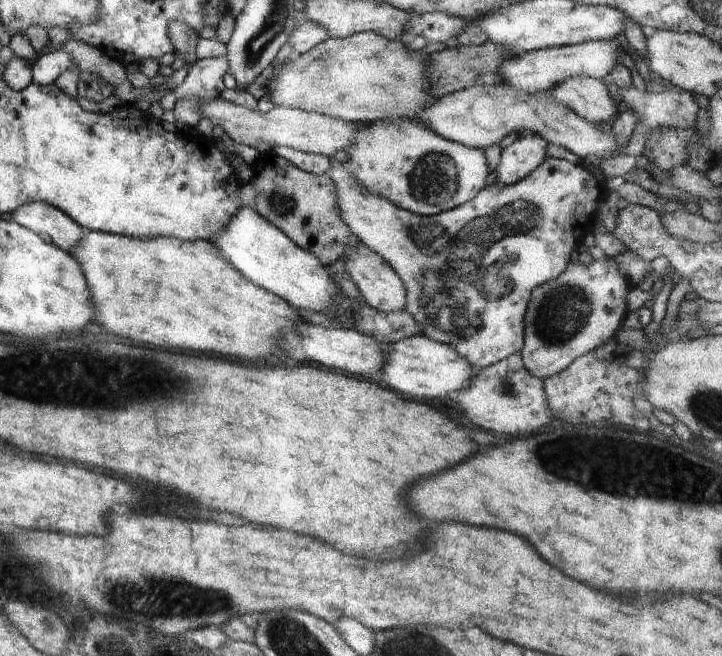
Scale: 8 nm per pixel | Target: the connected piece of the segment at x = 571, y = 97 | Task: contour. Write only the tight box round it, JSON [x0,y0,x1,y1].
[547,76,619,125]

